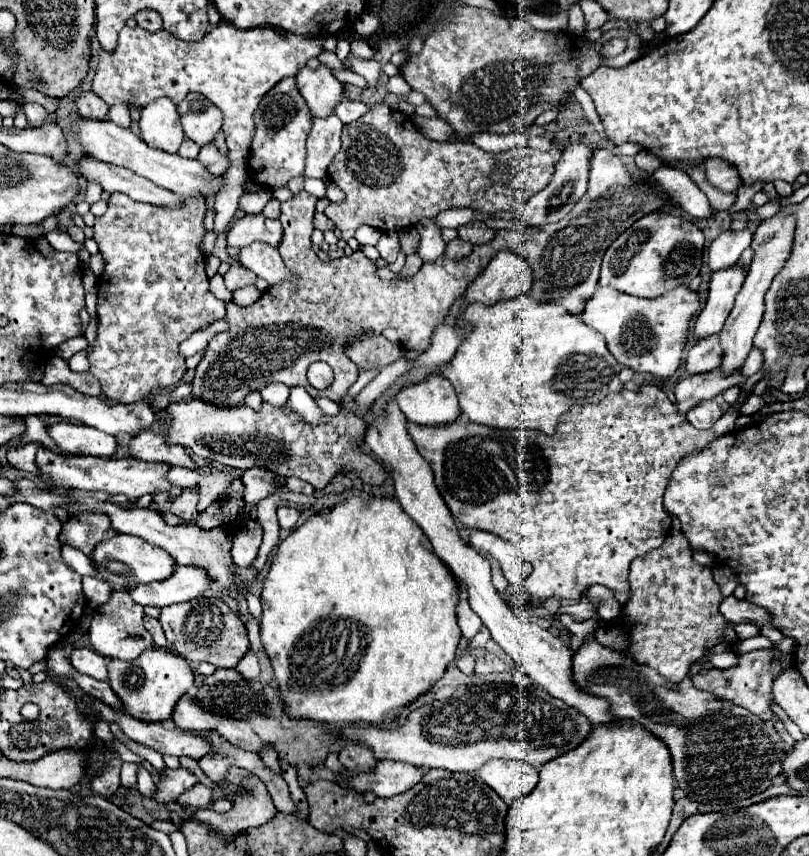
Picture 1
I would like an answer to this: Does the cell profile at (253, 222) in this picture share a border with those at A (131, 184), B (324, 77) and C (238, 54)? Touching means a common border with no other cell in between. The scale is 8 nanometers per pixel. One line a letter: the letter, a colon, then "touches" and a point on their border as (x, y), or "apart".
A: apart
B: apart
C: touches (231, 223)

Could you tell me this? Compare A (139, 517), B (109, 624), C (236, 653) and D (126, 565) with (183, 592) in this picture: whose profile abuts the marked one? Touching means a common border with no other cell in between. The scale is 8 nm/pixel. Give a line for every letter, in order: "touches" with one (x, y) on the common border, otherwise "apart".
A: touches (198, 566)
B: touches (133, 599)
C: touches (183, 602)
D: touches (155, 581)

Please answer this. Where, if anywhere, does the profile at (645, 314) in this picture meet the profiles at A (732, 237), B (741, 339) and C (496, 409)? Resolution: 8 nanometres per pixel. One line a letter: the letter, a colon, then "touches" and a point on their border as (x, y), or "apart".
A: apart
B: apart
C: touches (604, 340)

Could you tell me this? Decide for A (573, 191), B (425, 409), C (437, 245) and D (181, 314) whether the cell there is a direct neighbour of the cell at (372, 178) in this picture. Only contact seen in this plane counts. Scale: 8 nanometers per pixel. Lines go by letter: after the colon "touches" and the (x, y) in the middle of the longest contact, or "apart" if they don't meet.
A: touches (548, 180)
B: apart
C: touches (424, 218)
D: apart

